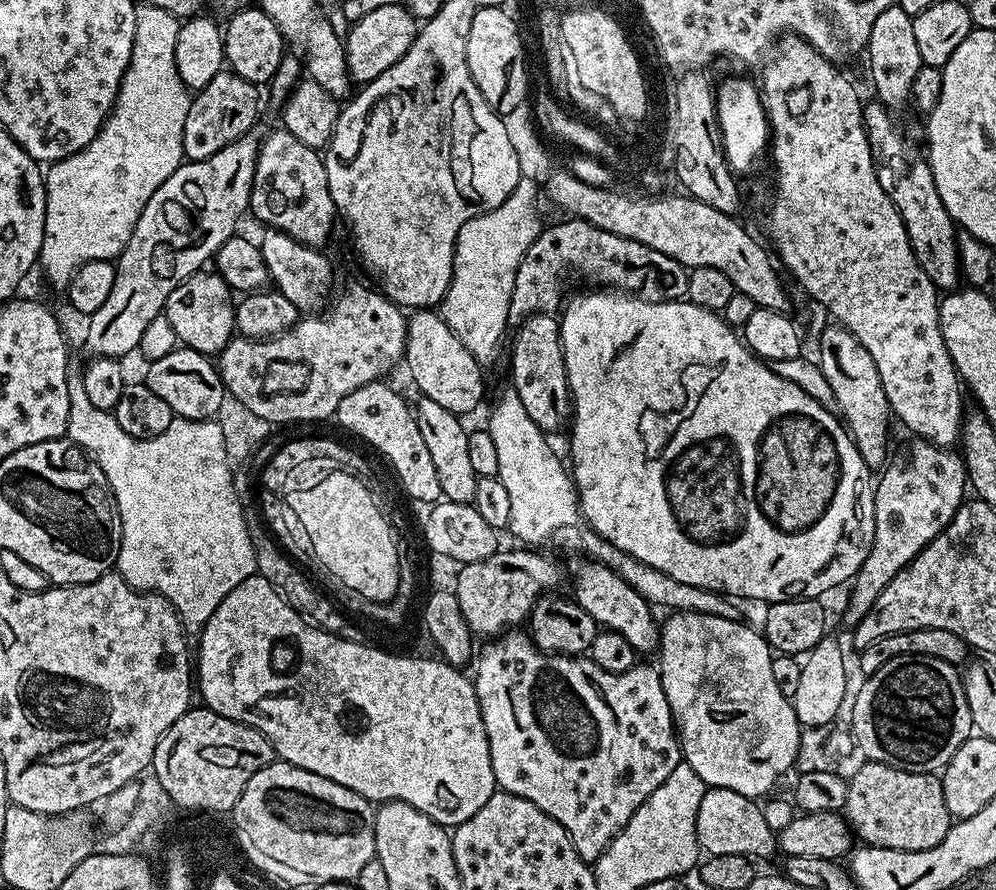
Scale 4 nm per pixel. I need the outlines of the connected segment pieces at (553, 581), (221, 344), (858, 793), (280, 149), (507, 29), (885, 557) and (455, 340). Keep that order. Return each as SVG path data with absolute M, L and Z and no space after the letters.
M496 550L485 561L464 565L455 588L462 616L469 630L477 637L495 638L520 626L532 615L532 607L540 597L551 593L560 584L560 568L552 560L539 556L536 550L501 552Z
M201 270L183 280L174 294L170 294L162 315L169 320L183 347L192 348L209 358L219 354L236 332L233 293L228 283L212 270Z
M864 762L848 780L848 793L842 809L853 833L860 836L865 845L873 848L893 848L903 852L921 852L930 850L946 838L952 829L954 818L950 810L946 810L946 794L944 782L939 775L931 772L907 772L889 764Z
M283 130L265 135L256 159L250 212L268 224L264 226L269 229L284 232L303 244L324 246L332 232L332 223L338 220L338 213L330 198L321 153Z
M503 7L480 8L474 14L474 22L470 22L470 34L466 42L466 62L470 66L470 74L482 90L486 102L495 108L501 116L508 118L510 114L529 95L528 72L524 69L524 44L520 41L520 28L510 13Z
M919 438L913 439L906 460L895 464L887 465L880 478L877 479L875 494L875 538L872 543L870 554L866 554L866 562L862 562L860 571L856 573L851 581L850 589L852 593L848 596L848 616L849 621L855 622L861 620L874 606L878 594L886 590L890 578L898 574L902 569L907 568L914 558L945 529L952 520L954 514L963 503L968 486L967 472L965 470L963 457L951 449L940 448L928 440Z
M416 310L408 316L408 341L404 360L406 365L408 364L408 372L412 375L413 382L420 387L419 395L423 399L438 402L438 406L446 406L446 410L456 413L461 418L467 417L467 412L474 411L483 402L484 376L480 373L483 372L482 365L476 361L474 354L470 354L470 350L466 350L458 334L454 334L454 330L446 326L444 317L439 311Z

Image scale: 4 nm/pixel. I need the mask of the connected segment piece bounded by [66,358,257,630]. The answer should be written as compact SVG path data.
M76 358L69 359L67 366L67 394L70 397L70 414L68 415L68 431L67 439L75 442L78 447L84 449L89 454L94 454L96 465L102 470L102 474L106 474L108 485L112 488L114 498L118 502L118 514L122 518L122 542L120 543L120 553L116 559L116 568L120 576L132 588L139 588L142 592L156 592L160 596L165 596L176 608L180 621L184 624L185 629L199 630L204 627L205 622L210 618L210 614L214 614L214 610L218 610L218 606L222 602L222 598L226 598L226 594L230 594L230 590L234 590L234 586L238 586L242 582L246 582L246 578L257 575L256 555L254 554L254 546L250 542L250 534L246 530L246 518L244 517L244 504L240 496L236 493L236 484L232 481L232 468L230 457L228 455L228 447L226 446L226 438L222 434L222 426L215 419L211 420L182 420L173 418L170 426L166 426L166 430L162 434L158 434L158 438L150 438L149 440L139 440L130 434L126 434L126 430L122 430L122 426L118 426L115 415L106 410L98 410L98 406L90 406L90 397L86 395L86 388L82 383L83 365Z

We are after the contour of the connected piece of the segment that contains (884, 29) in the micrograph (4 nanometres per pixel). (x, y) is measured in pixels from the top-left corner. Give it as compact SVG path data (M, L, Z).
M899 6L882 10L878 18L874 18L874 26L870 30L870 38L866 45L868 64L872 67L872 84L876 87L879 103L889 110L897 110L903 104L907 105L912 98L912 83L914 74L920 69L918 41L914 38L912 17Z

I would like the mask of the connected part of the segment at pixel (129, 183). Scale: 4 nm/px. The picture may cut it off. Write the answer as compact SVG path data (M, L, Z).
M147 2L136 4L136 13L134 14L134 26L136 27L134 30L134 50L130 54L128 69L120 83L115 106L109 112L107 120L104 121L103 126L100 128L100 132L86 147L74 154L70 154L66 158L51 161L47 165L44 172L44 189L46 190L44 241L40 247L38 268L39 271L44 271L45 278L54 287L60 288L60 290L67 289L68 283L74 278L76 269L81 268L86 262L94 262L95 260L115 261L119 257L120 251L126 246L126 242L130 242L130 234L134 230L138 218L142 218L142 210L146 210L146 202L150 202L154 190L158 190L158 186L162 186L162 182L166 182L166 178L170 178L170 174L174 174L174 170L178 170L180 165L185 163L184 127L186 126L186 114L190 114L192 96L190 95L190 89L184 84L175 66L175 47L178 43L178 34L181 25L181 21L177 16L170 14L166 10L162 10L158 6L150 6Z

